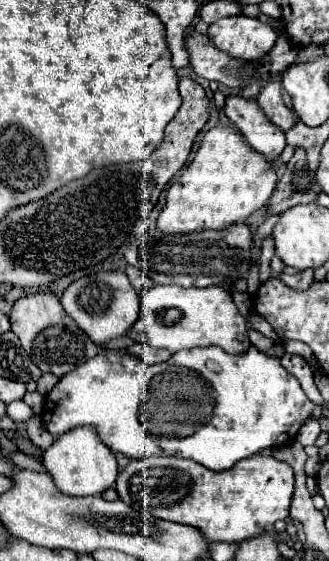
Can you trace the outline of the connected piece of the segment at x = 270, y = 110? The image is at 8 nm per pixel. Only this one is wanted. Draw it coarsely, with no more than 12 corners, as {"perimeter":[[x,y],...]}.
{"perimeter":[[269,82],[257,96],[265,116],[283,132],[297,116],[281,100],[281,82]]}

